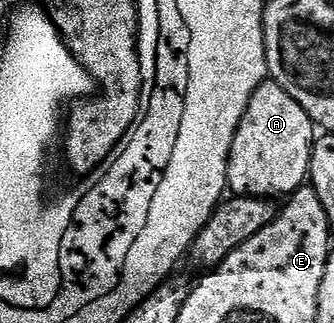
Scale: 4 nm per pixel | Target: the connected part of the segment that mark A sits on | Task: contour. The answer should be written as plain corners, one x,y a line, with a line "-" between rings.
267,78
252,94
236,129
226,179
229,191
234,196
289,197
307,183
315,139
316,125
304,106
284,86

